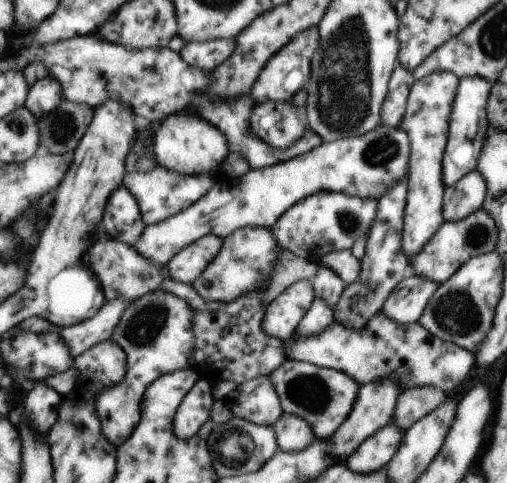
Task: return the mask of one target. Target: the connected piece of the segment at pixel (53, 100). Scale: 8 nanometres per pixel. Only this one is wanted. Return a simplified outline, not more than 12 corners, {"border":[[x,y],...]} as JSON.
{"border":[[46,76],[30,88],[25,107],[36,120],[56,110],[61,84]]}

